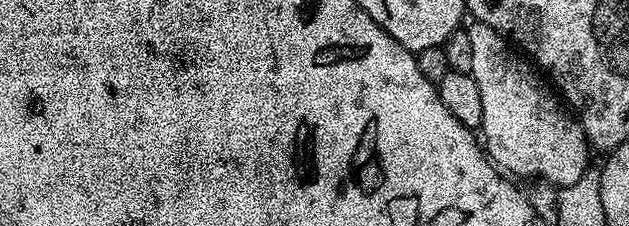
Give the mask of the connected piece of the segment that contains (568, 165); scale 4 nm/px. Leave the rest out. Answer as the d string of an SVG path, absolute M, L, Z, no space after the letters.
M475 22L469 25L466 31L474 49L471 74L482 93L479 131L488 159L513 177L529 176L529 181L543 182L557 189L578 182L590 168L590 145L579 120L561 103L545 77L509 41L490 30L490 26Z

